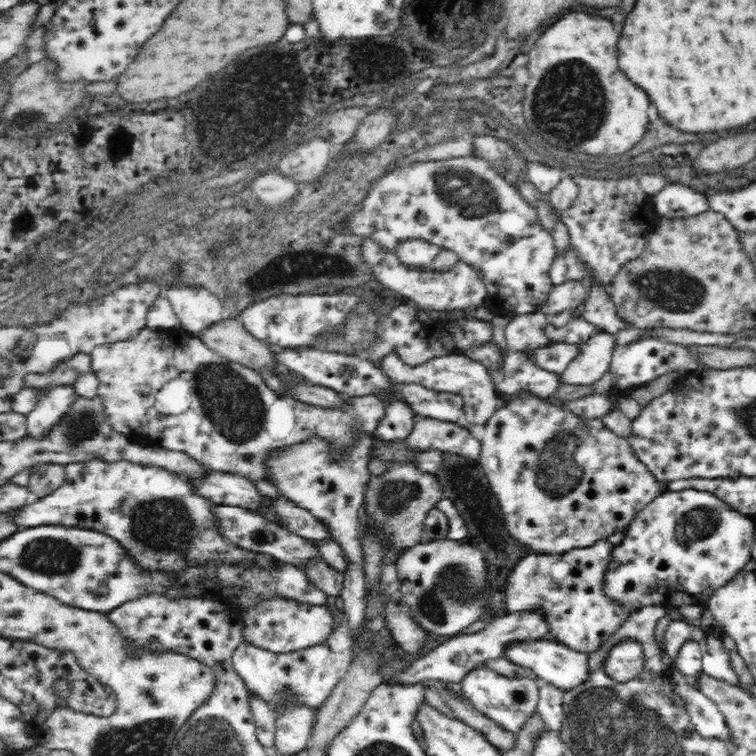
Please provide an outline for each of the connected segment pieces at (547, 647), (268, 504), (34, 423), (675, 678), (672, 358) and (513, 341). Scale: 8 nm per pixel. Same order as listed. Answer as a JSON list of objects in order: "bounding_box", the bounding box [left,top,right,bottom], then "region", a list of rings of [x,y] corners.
[{"bounding_box":[504,637,588,690],"region":[[[549,637],[506,643],[504,656],[514,664],[530,669],[542,683],[554,685],[560,690],[572,690],[572,688],[580,686],[580,682],[584,682],[584,678],[588,678],[588,655],[572,650]]]},{"bounding_box":[187,470,283,526],"region":[[[207,470],[205,475],[187,480],[196,488],[196,494],[216,505],[238,506],[283,526],[282,520],[272,515],[272,500],[261,496],[252,481],[238,474]]]},{"bounding_box":[26,385,77,440],"region":[[[73,385],[49,386],[37,389],[37,401],[32,412],[26,417],[26,437],[40,440],[67,414],[71,404],[77,399]]]},{"bounding_box":[668,666,730,743],"region":[[[675,666],[668,668],[671,686],[687,707],[688,716],[698,731],[706,738],[720,738],[730,743],[728,725],[720,714],[718,705],[697,689],[693,678],[682,674]]]},{"bounding_box":[610,336,705,388],"region":[[[646,336],[638,342],[632,344],[620,344],[614,348],[612,360],[610,364],[610,372],[618,378],[614,386],[618,388],[630,388],[630,386],[638,386],[638,384],[646,384],[666,372],[690,372],[690,370],[698,370],[698,368],[705,368],[700,362],[697,354],[688,352],[686,346],[681,344],[668,344],[666,340],[661,338],[653,338],[653,336]]]},{"bounding_box":[505,310,552,351],"region":[[[540,310],[516,314],[505,327],[505,338],[510,349],[533,351],[552,344],[543,331],[550,317]]]}]

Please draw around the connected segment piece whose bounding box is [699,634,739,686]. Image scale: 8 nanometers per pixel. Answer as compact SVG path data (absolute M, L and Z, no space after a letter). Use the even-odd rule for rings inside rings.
M706 634L699 642L702 653L703 671L716 680L739 685L738 675L730 665L730 653L718 636Z

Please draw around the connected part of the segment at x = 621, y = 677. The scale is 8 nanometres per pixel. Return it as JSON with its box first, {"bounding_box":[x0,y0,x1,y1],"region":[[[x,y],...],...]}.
{"bounding_box":[604,638,645,682],"region":[[[632,638],[614,640],[608,651],[604,651],[604,671],[611,680],[628,682],[636,678],[645,663],[643,646]]]}

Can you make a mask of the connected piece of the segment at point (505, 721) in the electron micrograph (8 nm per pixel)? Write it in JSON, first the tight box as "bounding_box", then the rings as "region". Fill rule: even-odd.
{"bounding_box":[460,664,541,734],"region":[[[481,664],[465,674],[460,685],[466,699],[508,732],[517,734],[518,730],[526,724],[526,720],[537,712],[541,683],[532,677],[507,677]]]}

